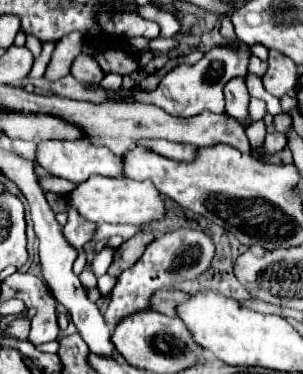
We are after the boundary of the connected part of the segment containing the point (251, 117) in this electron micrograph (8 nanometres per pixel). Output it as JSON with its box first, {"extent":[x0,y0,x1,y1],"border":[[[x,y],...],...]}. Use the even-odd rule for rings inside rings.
{"extent":[240,97,267,124],"border":[[[251,97],[251,103],[249,103],[249,115],[247,116],[247,119],[240,122],[240,124],[251,124],[259,121],[259,119],[263,119],[265,113],[267,113],[267,109],[265,109],[265,101]]]}

